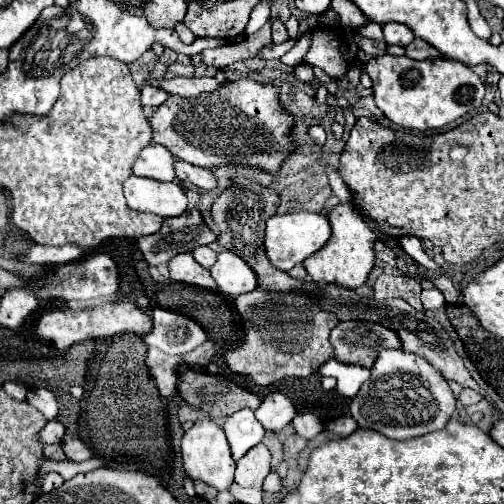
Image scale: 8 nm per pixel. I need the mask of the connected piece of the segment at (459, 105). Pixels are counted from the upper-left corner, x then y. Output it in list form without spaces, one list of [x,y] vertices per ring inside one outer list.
[[[382,55],[366,61],[364,71],[374,83],[376,107],[396,125],[428,131],[448,125],[466,113],[478,109],[484,97],[482,79],[464,63],[454,59],[424,59],[414,61],[408,57]]]

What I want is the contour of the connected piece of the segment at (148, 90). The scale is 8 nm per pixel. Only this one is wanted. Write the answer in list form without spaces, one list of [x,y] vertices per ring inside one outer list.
[[[146,85],[146,87],[142,87],[142,91],[140,91],[140,103],[142,103],[142,107],[158,107],[158,105],[164,103],[166,99],[168,99],[168,93],[164,93],[164,91],[158,89],[158,87]]]

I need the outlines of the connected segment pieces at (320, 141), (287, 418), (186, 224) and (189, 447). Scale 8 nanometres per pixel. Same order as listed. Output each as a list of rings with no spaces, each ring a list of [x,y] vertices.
[[[312,125],[312,127],[308,127],[308,135],[310,135],[310,139],[312,139],[314,145],[324,147],[324,143],[326,143],[326,131],[324,131],[322,125]]]
[[[270,393],[256,409],[256,419],[264,425],[266,431],[278,433],[284,429],[296,415],[292,401],[284,393]]]
[[[188,209],[184,215],[164,219],[162,229],[156,235],[142,237],[138,247],[150,265],[170,263],[174,255],[192,253],[194,247],[210,245],[216,237],[204,225],[198,209]]]
[[[200,419],[196,421],[182,437],[182,461],[186,475],[190,479],[200,479],[208,485],[212,485],[216,491],[226,491],[234,481],[234,459],[230,455],[230,447],[226,441],[226,435],[218,423],[212,419]]]

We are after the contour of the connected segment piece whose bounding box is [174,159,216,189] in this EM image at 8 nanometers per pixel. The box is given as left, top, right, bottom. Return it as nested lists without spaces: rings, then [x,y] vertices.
[[[174,159],[174,171],[176,171],[176,177],[180,181],[188,181],[188,183],[194,183],[202,189],[214,189],[216,181],[212,177],[212,173],[204,167],[196,167],[196,165],[190,165],[186,161],[180,161],[180,159]]]

